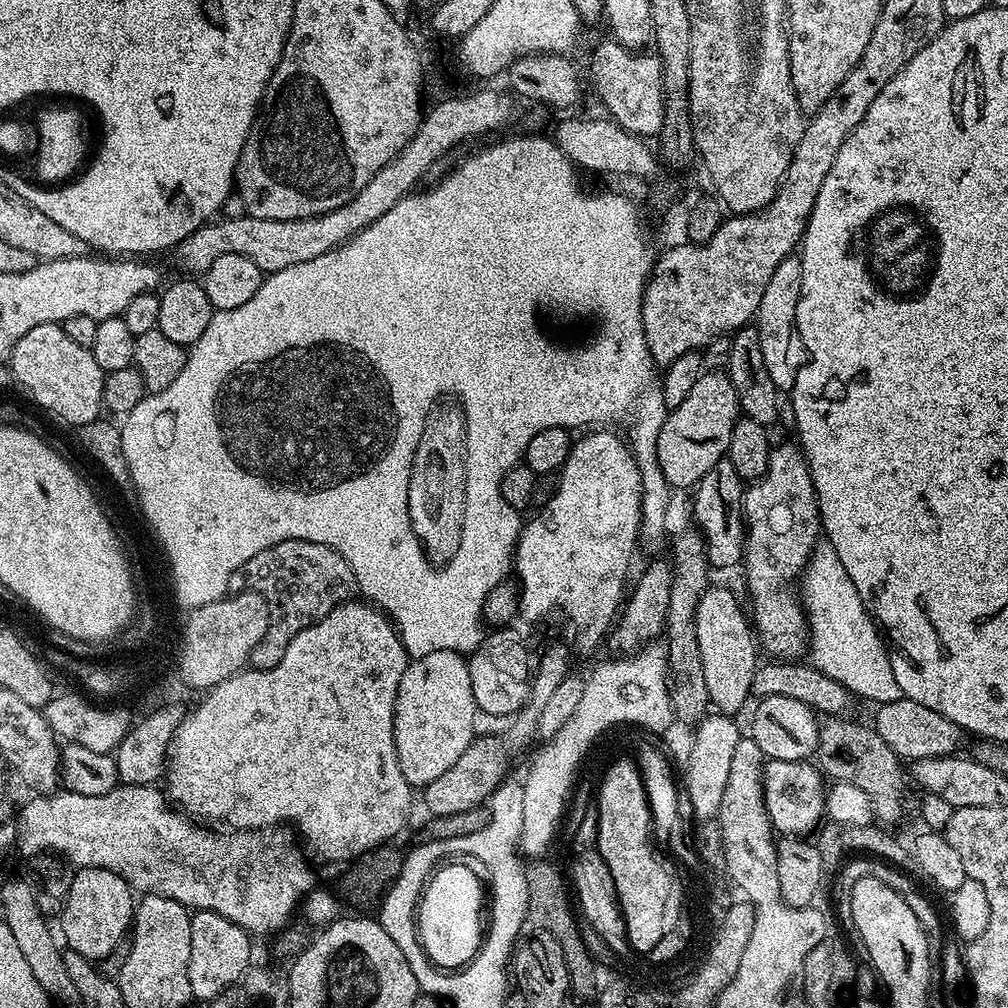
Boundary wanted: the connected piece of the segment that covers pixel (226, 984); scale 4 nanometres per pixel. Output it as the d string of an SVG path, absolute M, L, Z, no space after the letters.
M196 910L191 913L191 917L190 990L197 1001L207 1002L237 984L241 976L249 971L248 959L252 956L253 941L249 933L230 922L230 918L222 918L222 914Z

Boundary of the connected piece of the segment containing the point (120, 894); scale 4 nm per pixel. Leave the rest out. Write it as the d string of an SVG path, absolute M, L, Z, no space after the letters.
M81 868L75 873L73 878L73 884L70 886L69 897L66 898L65 906L63 908L62 920L64 920L64 940L68 943L67 947L71 951L82 954L90 961L100 962L103 961L106 954L110 954L110 950L114 950L114 946L118 946L120 940L125 939L129 935L130 929L132 927L132 913L134 911L134 892L133 889L128 887L128 884L123 880L118 874L114 874L110 870L105 868Z

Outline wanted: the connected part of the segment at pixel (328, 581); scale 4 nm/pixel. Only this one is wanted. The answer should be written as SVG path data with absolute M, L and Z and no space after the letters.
M283 540L274 546L270 546L266 550L262 550L258 554L254 554L254 558L250 558L250 562L246 562L240 567L239 572L235 572L228 583L229 589L240 590L247 589L249 592L256 592L268 603L268 629L262 638L262 642L258 642L258 646L254 646L252 655L250 657L250 664L253 669L259 670L261 668L273 668L275 664L280 661L282 654L286 650L288 643L295 637L303 628L309 628L312 624L317 624L322 618L326 618L326 614L330 614L330 610L334 610L340 604L349 603L353 599L352 595L357 595L358 589L356 586L356 579L350 570L350 566L346 562L346 558L342 558L342 554L338 554L334 550L330 550L330 546L322 546L318 542L306 542L305 540Z

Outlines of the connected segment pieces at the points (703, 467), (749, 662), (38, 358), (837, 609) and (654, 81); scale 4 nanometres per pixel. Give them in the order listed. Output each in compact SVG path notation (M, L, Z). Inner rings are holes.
M708 370L694 382L682 406L671 409L658 437L658 465L672 490L692 490L720 460L730 446L730 434L741 410L727 371Z
M710 586L702 594L696 611L698 651L702 654L702 675L706 678L709 705L720 714L736 714L750 700L754 674L758 667L758 640L749 617L740 609L728 588Z
M60 324L34 326L34 330L22 334L12 351L10 367L15 383L32 395L38 407L53 412L58 419L79 426L101 415L106 373L100 369L98 362L94 362L92 349L78 346L78 342L64 333Z
M827 542L817 543L802 573L802 603L808 617L810 637L810 663L822 670L834 682L842 682L853 697L873 700L873 705L889 704L901 699L898 681L890 666L885 637L862 602L846 566L838 559L834 546Z
M605 38L592 52L592 84L604 103L603 111L611 119L635 136L652 138L659 133L664 121L664 87L660 57L646 53L623 48L618 41Z

